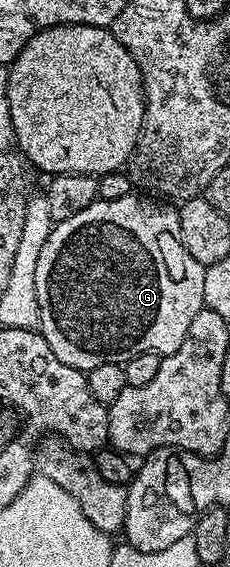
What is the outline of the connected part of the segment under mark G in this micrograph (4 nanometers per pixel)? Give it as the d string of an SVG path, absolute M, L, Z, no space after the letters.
M130 193L122 199L96 201L84 212L76 212L76 216L68 216L63 222L55 222L44 248L40 248L40 260L36 260L36 304L40 308L37 329L48 340L56 360L68 364L72 368L88 372L100 364L121 362L125 364L132 356L140 356L144 352L167 355L176 352L180 344L184 344L184 336L188 336L188 328L196 317L196 312L204 309L204 272L206 267L192 260L192 252L184 248L182 243L182 219L179 211L162 202L153 202L153 197L137 198L137 193Z

